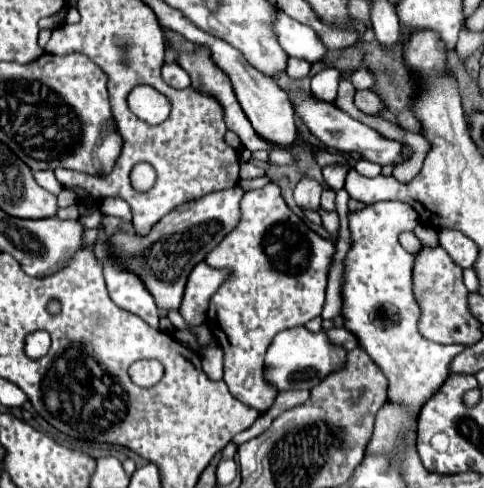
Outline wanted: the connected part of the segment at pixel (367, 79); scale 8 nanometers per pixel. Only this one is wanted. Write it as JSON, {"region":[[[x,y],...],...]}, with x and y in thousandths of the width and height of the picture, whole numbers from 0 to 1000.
{"region":[[[740,141],[731,154],[727,154],[727,174],[736,182],[764,182],[773,174],[773,158],[760,141]]]}

